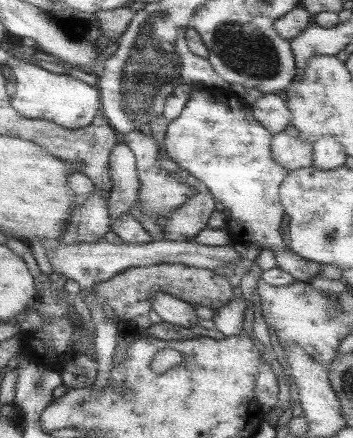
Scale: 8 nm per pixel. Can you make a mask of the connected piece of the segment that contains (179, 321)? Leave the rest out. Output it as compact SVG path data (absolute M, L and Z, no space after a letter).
M154 292L148 302L152 304L153 310L161 316L162 320L169 324L191 329L198 325L198 316L192 304L170 294Z

